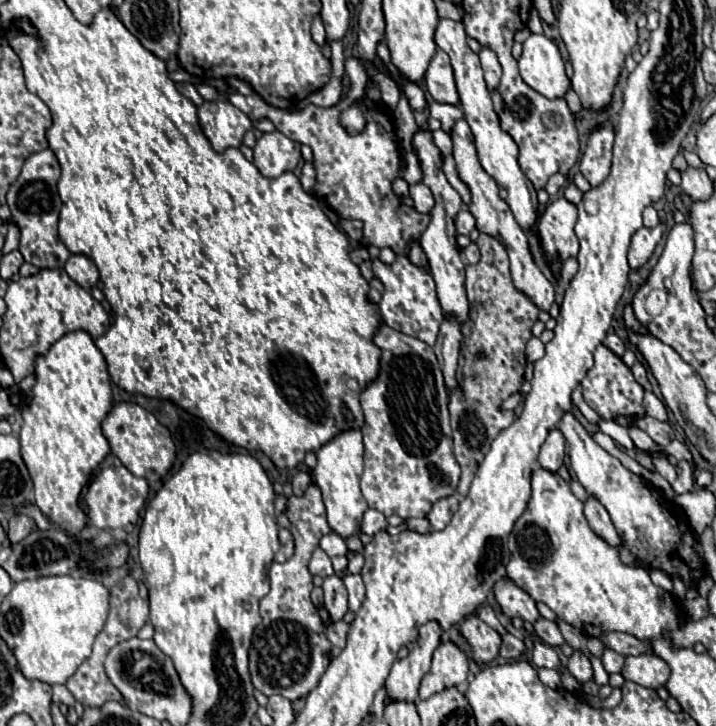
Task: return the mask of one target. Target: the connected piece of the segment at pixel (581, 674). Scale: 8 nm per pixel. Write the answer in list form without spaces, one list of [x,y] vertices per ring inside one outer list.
[[[575,650],[571,656],[569,656],[569,664],[567,664],[567,670],[581,682],[589,682],[593,678],[593,668],[591,668],[591,660],[581,652],[581,650]]]

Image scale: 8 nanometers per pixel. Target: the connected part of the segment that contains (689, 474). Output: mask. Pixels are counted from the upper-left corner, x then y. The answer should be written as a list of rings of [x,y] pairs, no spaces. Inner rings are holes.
[[[679,462],[677,466],[677,480],[673,482],[673,492],[679,496],[679,494],[685,494],[685,492],[691,492],[693,488],[693,468],[687,464],[687,462]]]

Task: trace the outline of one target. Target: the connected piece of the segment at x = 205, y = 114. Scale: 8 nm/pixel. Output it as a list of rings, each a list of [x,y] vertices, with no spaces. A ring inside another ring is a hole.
[[[227,100],[203,102],[199,106],[199,124],[215,152],[223,152],[231,146],[239,148],[245,132],[251,130],[247,114],[231,106]]]

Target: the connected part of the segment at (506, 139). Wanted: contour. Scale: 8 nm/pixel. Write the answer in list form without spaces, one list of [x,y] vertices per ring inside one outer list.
[[[447,18],[439,20],[439,26],[435,30],[435,44],[443,52],[447,52],[447,56],[451,58],[451,66],[455,72],[455,84],[457,84],[457,92],[459,92],[459,104],[461,104],[465,120],[473,132],[479,162],[481,162],[483,170],[497,182],[497,186],[507,190],[507,204],[509,204],[517,224],[523,230],[533,230],[537,226],[537,218],[539,218],[539,202],[537,202],[535,188],[531,186],[531,182],[523,174],[523,170],[519,168],[519,146],[515,146],[515,140],[499,126],[499,118],[493,110],[491,94],[489,94],[485,78],[483,78],[479,56],[467,46],[465,38],[467,38],[467,34],[465,34],[461,22],[453,22]]]

